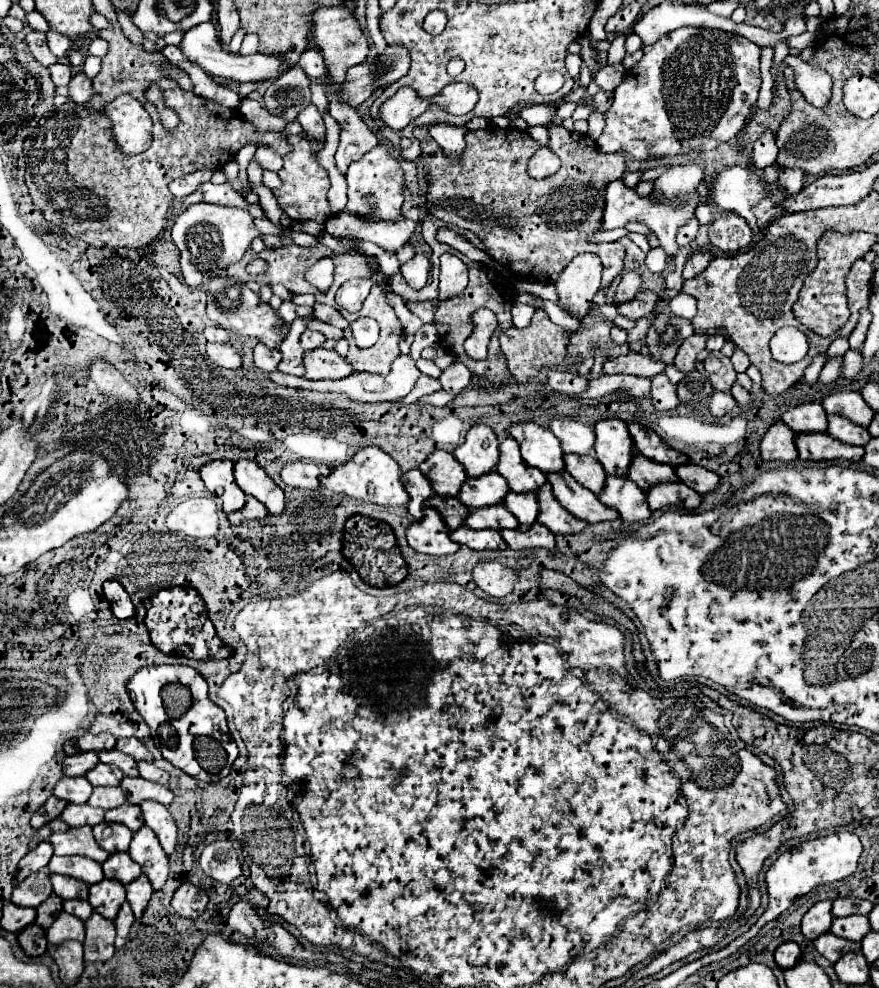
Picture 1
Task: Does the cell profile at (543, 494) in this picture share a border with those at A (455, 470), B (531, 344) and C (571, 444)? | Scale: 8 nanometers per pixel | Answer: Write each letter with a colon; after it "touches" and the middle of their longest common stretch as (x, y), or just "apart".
A: apart
B: apart
C: apart

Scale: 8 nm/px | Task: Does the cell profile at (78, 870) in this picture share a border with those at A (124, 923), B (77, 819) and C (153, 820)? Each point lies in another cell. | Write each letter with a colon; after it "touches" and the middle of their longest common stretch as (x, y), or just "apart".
A: apart
B: apart
C: apart

